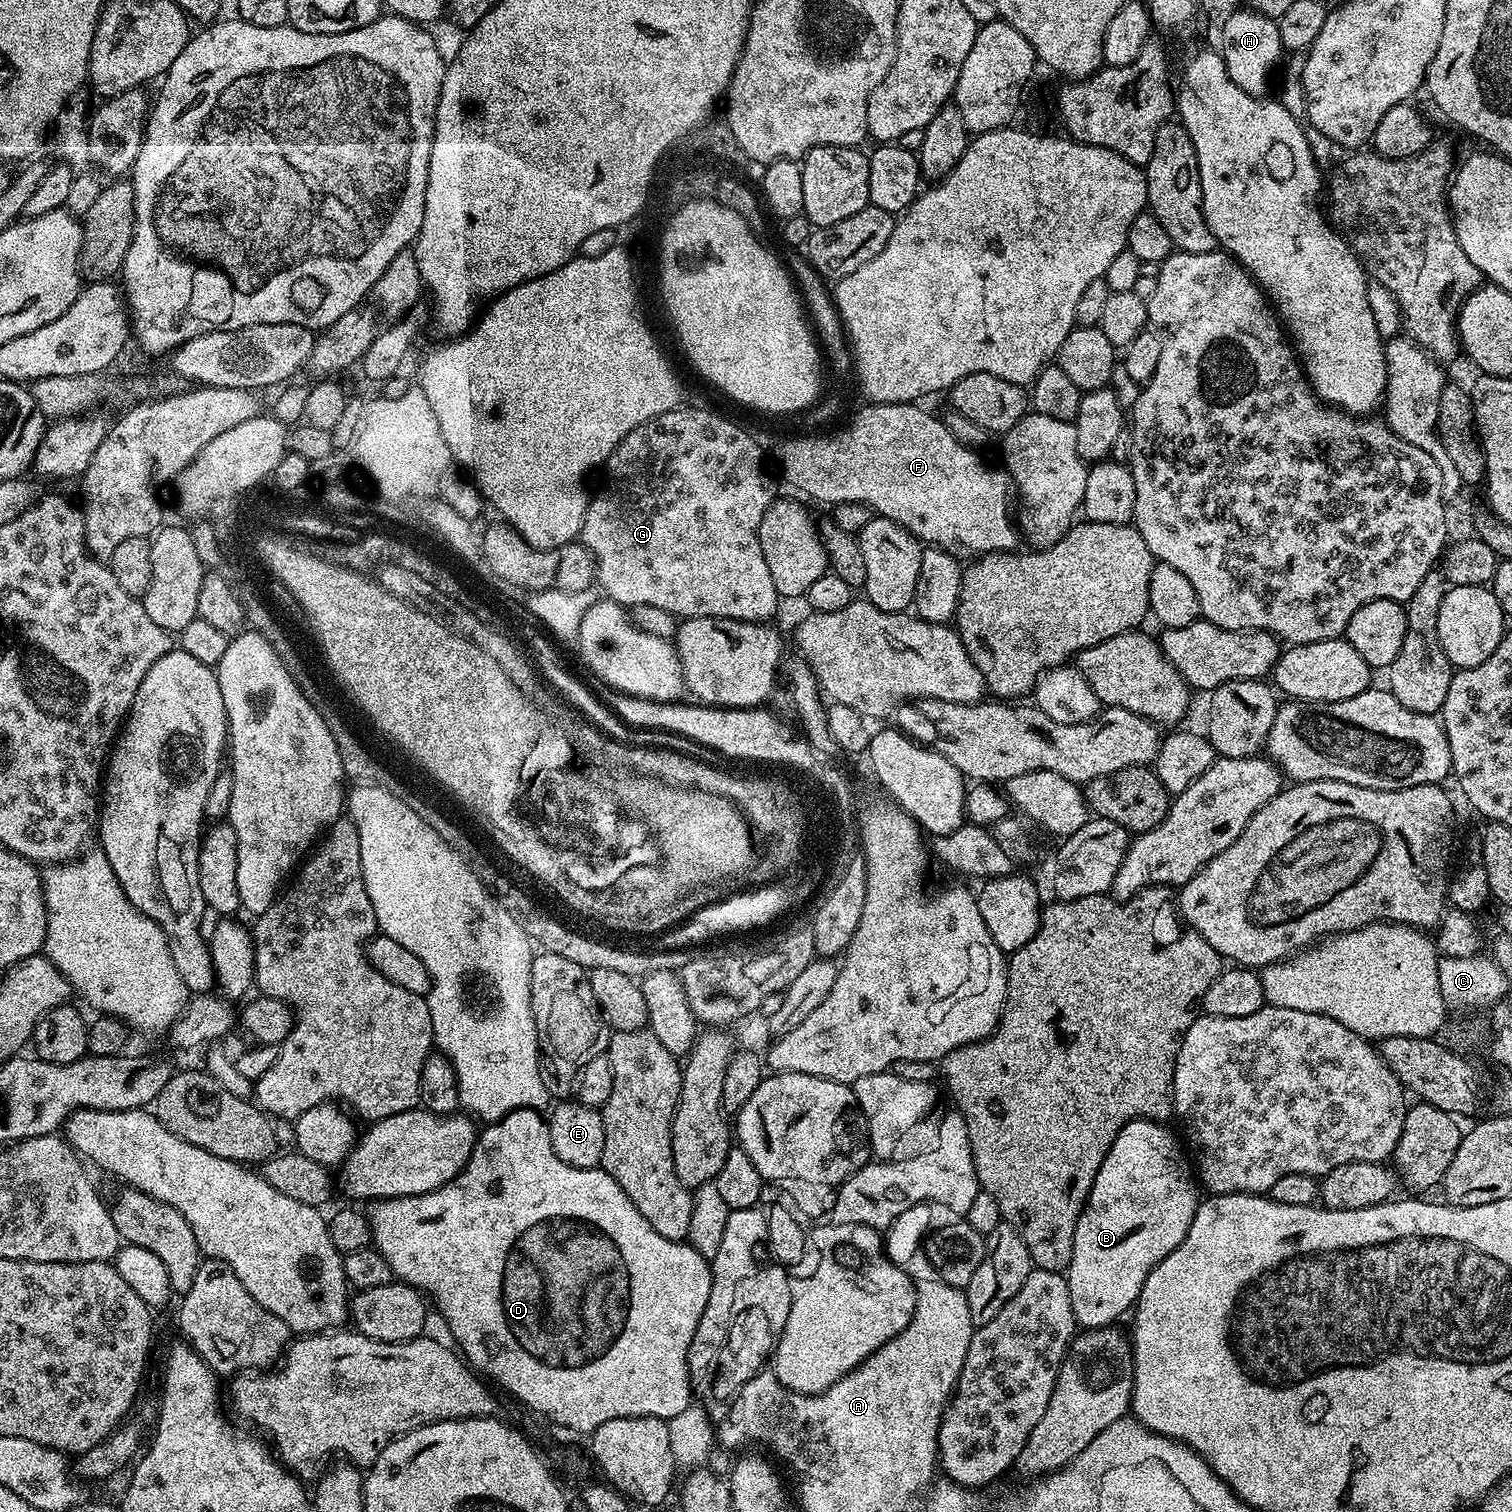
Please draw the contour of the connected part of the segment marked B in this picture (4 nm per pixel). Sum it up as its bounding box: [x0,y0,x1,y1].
[1066,1120,1198,1329]

